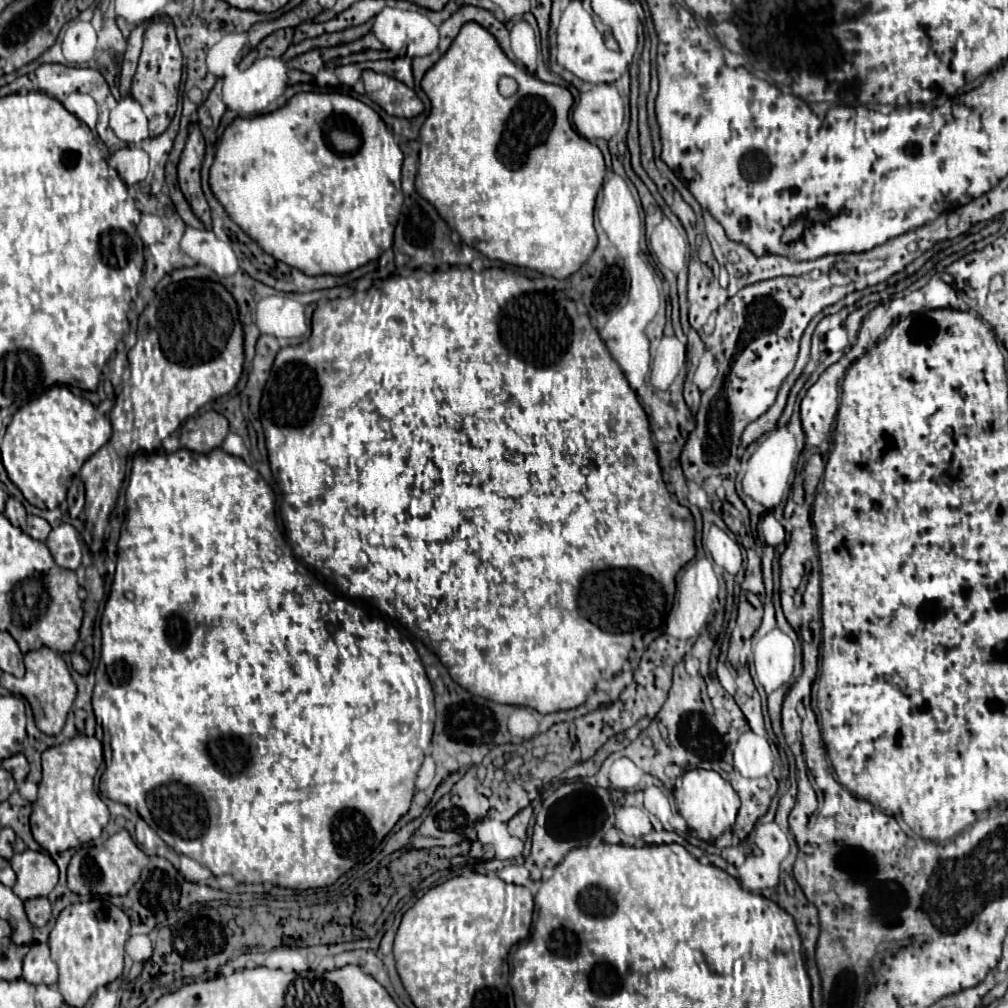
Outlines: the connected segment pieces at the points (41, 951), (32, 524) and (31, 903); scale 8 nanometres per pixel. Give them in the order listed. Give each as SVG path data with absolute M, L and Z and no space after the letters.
M34 943L24 959L22 977L30 985L52 985L58 981L56 963L50 959L50 949L46 943Z
M29 514L27 516L27 526L28 534L32 535L34 539L46 541L46 537L50 533L50 525L45 519Z
M36 897L36 899L28 899L24 903L26 907L26 915L32 921L34 927L44 927L50 921L50 901L46 897Z

